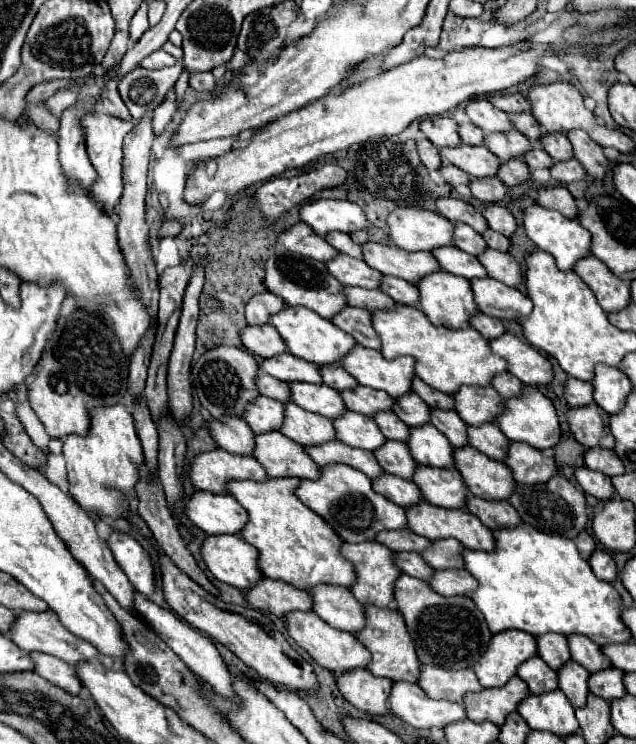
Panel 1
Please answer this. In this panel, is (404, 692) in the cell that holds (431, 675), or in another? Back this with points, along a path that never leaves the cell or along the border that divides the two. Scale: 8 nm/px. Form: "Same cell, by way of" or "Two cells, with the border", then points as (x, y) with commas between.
Two cells, with the border (417, 683), (417, 686), (420, 687), (420, 689), (424, 691), (424, 693), (428, 695), (430, 699), (445, 699), (446, 701), (461, 703)

